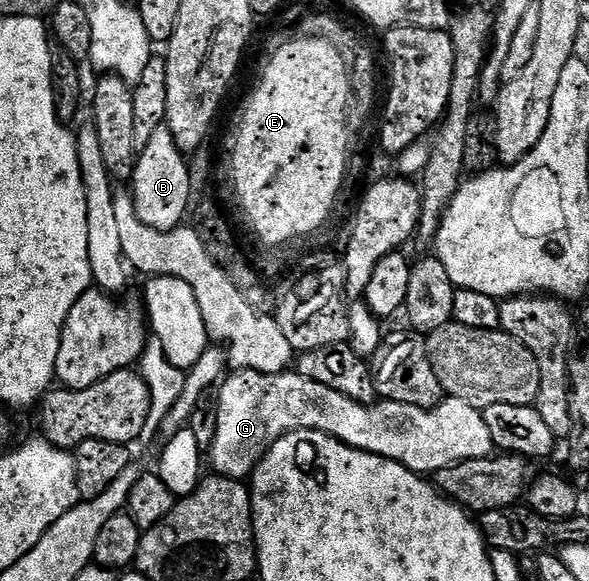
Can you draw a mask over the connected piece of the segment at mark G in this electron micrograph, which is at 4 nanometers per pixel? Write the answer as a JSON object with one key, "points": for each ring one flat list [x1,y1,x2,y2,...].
{"points":[[254,370,230,373,219,387,219,424,215,428,215,440,207,448,207,462,208,465,209,462,213,465,212,473,222,478,248,479,265,459,269,449,284,434,296,430,318,430,356,450,395,460,422,476,436,475,444,466,453,466,463,460,490,457,495,450,491,432,487,432,487,424,481,411,458,398,446,397,445,401,440,402,433,410,415,408,415,404,384,400,378,400,372,406,365,406,343,396,343,392,335,392,335,388,327,388,327,384,307,380,307,376,296,372,264,374]]}

